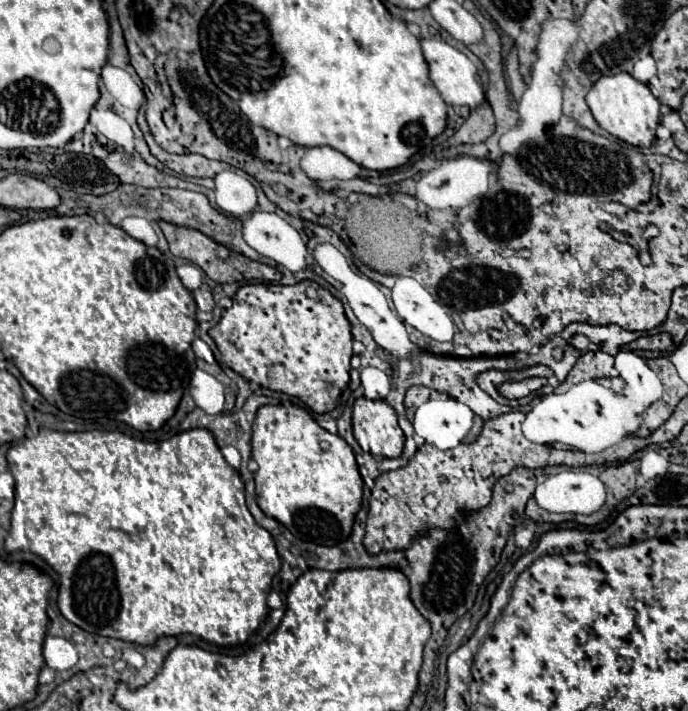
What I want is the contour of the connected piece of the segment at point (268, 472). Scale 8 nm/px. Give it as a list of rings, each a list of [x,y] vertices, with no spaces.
[[[265,405],[257,411],[257,419],[253,422],[251,450],[252,458],[259,465],[254,474],[257,505],[267,517],[281,521],[295,537],[317,545],[331,547],[335,543],[343,543],[351,535],[355,515],[363,503],[363,479],[359,475],[353,449],[345,439],[321,429],[317,421],[301,407]]]

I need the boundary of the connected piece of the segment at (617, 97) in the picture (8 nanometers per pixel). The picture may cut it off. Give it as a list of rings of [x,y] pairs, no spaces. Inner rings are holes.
[[[629,73],[601,77],[587,93],[587,105],[589,105],[595,121],[605,131],[615,135],[617,139],[621,139],[629,145],[635,145],[635,147],[651,147],[659,119],[661,119],[661,111],[659,111],[661,103],[649,91],[647,85],[639,83]]]

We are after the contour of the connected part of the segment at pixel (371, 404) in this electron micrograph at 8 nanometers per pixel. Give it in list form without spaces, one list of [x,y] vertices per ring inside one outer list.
[[[359,397],[352,412],[353,434],[365,452],[381,457],[399,457],[405,435],[397,423],[397,415],[385,401],[369,401]]]

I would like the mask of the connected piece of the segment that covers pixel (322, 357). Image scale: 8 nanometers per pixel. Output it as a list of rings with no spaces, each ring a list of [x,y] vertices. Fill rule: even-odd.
[[[303,281],[297,285],[271,285],[271,283],[249,283],[243,285],[233,305],[223,313],[221,321],[209,331],[221,353],[221,363],[271,391],[281,391],[301,399],[315,413],[329,413],[337,407],[343,389],[349,383],[353,337],[351,323],[345,317],[343,305],[329,291],[321,289],[315,281]]]

